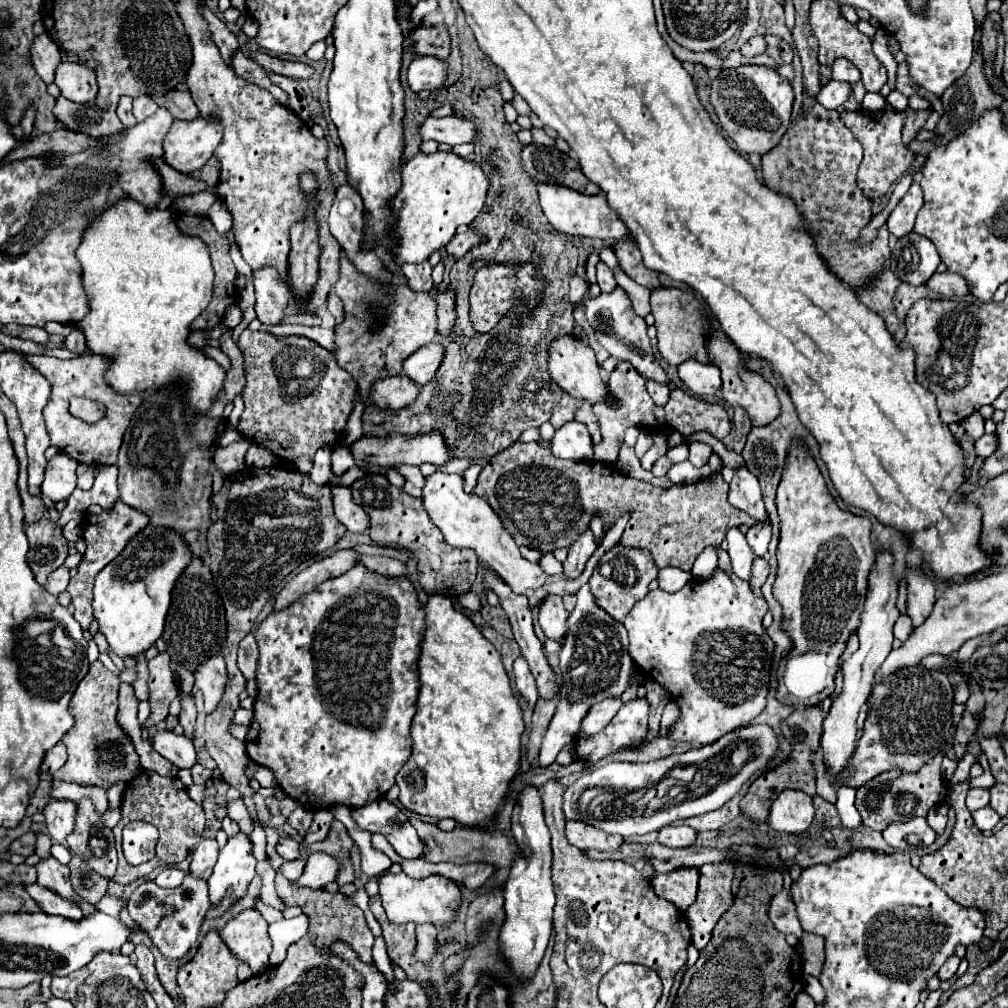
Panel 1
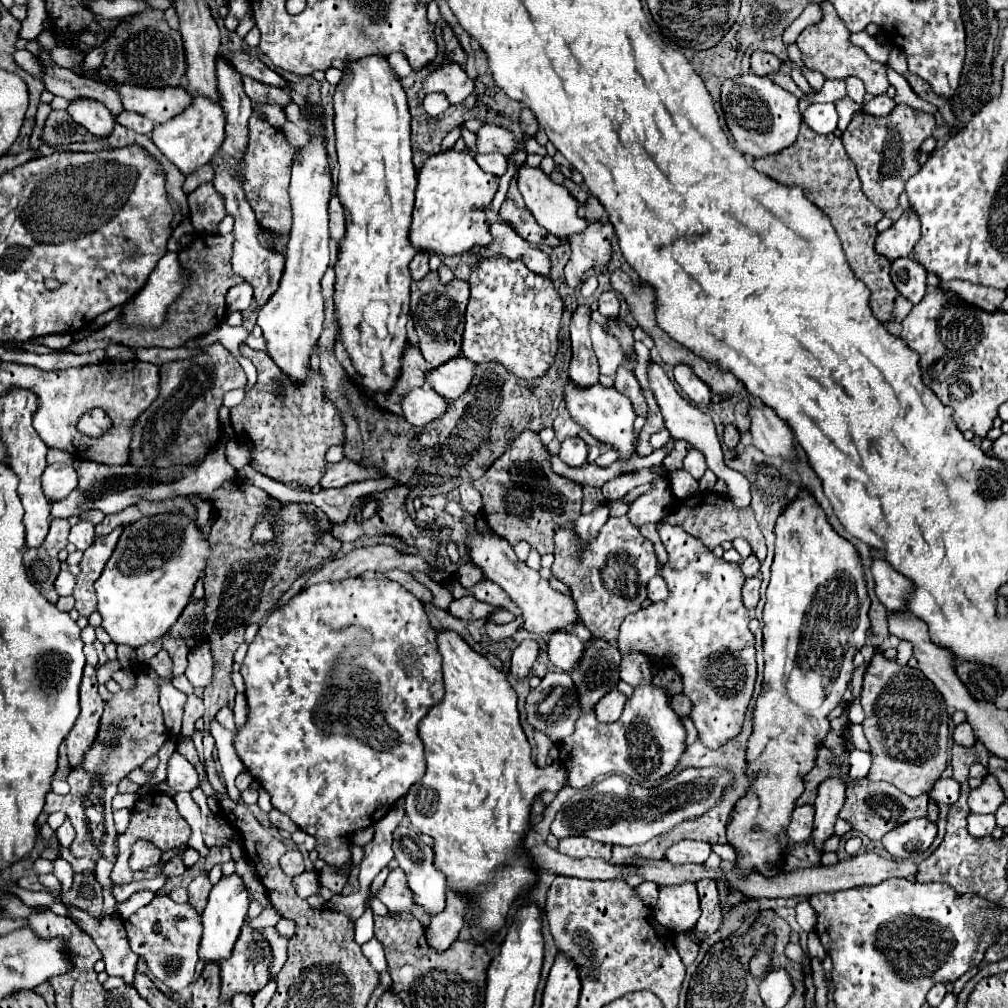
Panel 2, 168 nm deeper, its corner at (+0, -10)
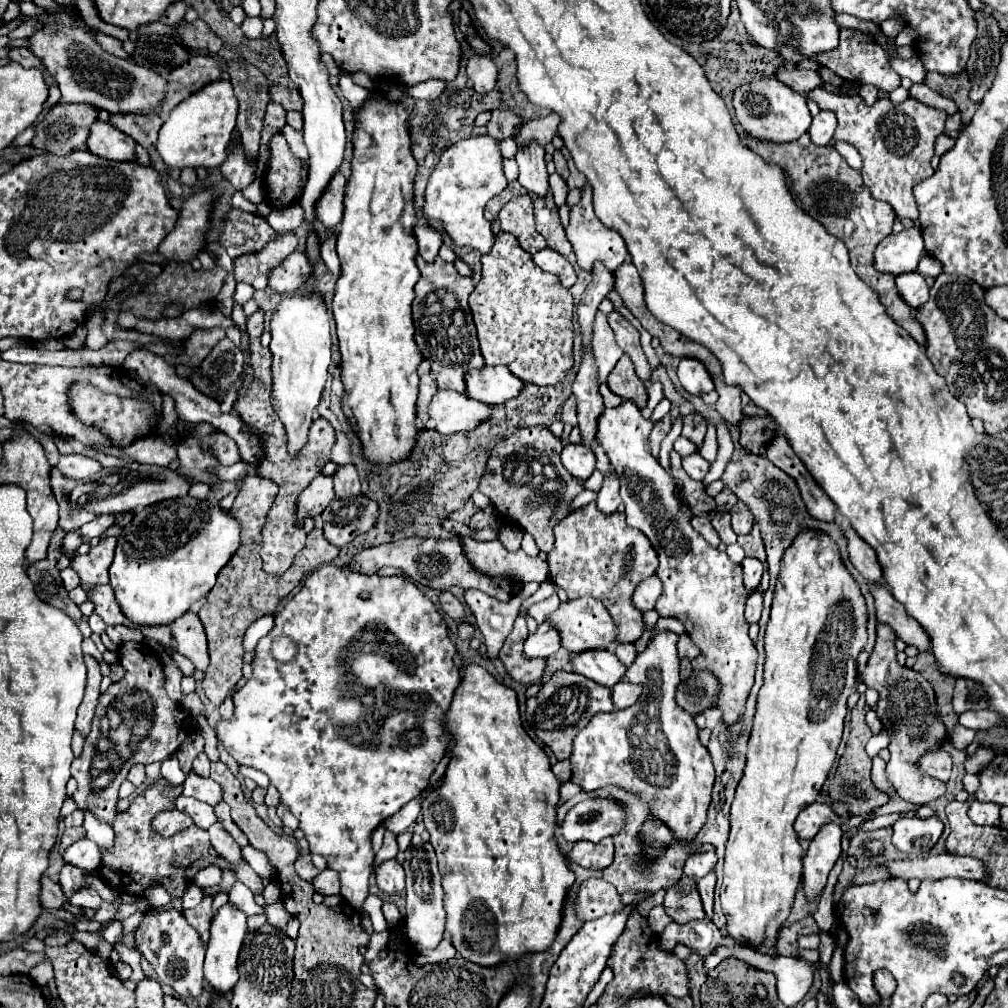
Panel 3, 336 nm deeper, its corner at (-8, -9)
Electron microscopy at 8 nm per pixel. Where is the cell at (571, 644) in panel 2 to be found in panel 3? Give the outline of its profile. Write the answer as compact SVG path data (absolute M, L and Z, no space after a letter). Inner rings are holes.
M589 650L589 654L571 654L573 672L591 678L593 682L613 688L625 676L625 666L609 650Z

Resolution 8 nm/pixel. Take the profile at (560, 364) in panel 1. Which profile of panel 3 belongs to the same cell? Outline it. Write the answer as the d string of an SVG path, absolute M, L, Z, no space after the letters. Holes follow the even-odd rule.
M623 402L617 408L605 408L605 412L601 414L599 428L597 428L597 440L609 454L609 460L615 466L615 472L621 480L621 498L625 504L627 524L631 528L641 530L649 538L651 546L655 548L655 552L659 556L659 568L655 572L655 576L663 582L663 594L659 596L655 610L659 612L659 616L673 616L685 624L687 634L701 648L701 656L693 660L693 668L695 670L703 670L703 668L713 670L713 674L719 678L721 694L719 694L717 706L723 712L723 720L727 724L731 724L743 714L745 698L749 696L749 690L753 686L753 674L755 674L753 662L757 658L757 648L747 634L749 624L743 616L747 594L745 594L745 586L743 586L741 566L733 564L725 552L709 546L705 542L705 538L701 538L701 534L697 534L693 530L689 516L685 516L681 512L681 498L677 494L677 482L673 480L669 470L661 468L661 464L651 454L649 440L647 440L651 434L651 428L653 428L653 424L641 416L635 402Z

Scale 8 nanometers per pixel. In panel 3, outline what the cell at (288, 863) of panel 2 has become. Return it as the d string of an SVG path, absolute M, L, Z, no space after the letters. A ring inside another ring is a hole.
M301 854L299 858L297 858L297 862L295 862L295 870L297 870L297 874L301 876L301 878L305 878L305 880L313 880L317 874L319 874L319 870L313 866L313 862L311 862L311 854Z

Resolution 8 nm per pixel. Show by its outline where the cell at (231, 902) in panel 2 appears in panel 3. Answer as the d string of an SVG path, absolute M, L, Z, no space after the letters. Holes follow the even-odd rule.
M225 904L217 916L211 922L211 938L207 944L207 954L205 954L205 982L209 984L209 992L213 996L225 996L229 994L237 980L239 980L239 972L237 972L237 958L239 958L239 950L241 950L241 942L245 938L245 930L247 930L247 916L243 912L239 912L237 908L233 908L231 904Z

